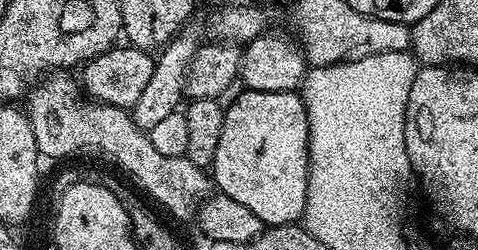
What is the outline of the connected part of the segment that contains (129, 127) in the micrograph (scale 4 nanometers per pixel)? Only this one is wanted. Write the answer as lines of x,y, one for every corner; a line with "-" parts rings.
51,74
30,89
25,111
38,140
40,153
47,156
67,156
77,145
106,150
107,156
123,172
128,172
148,197
152,196
165,211
179,220
196,219
199,207
213,192
213,180
186,156
160,154
126,108
100,104
81,91
81,84
71,74

